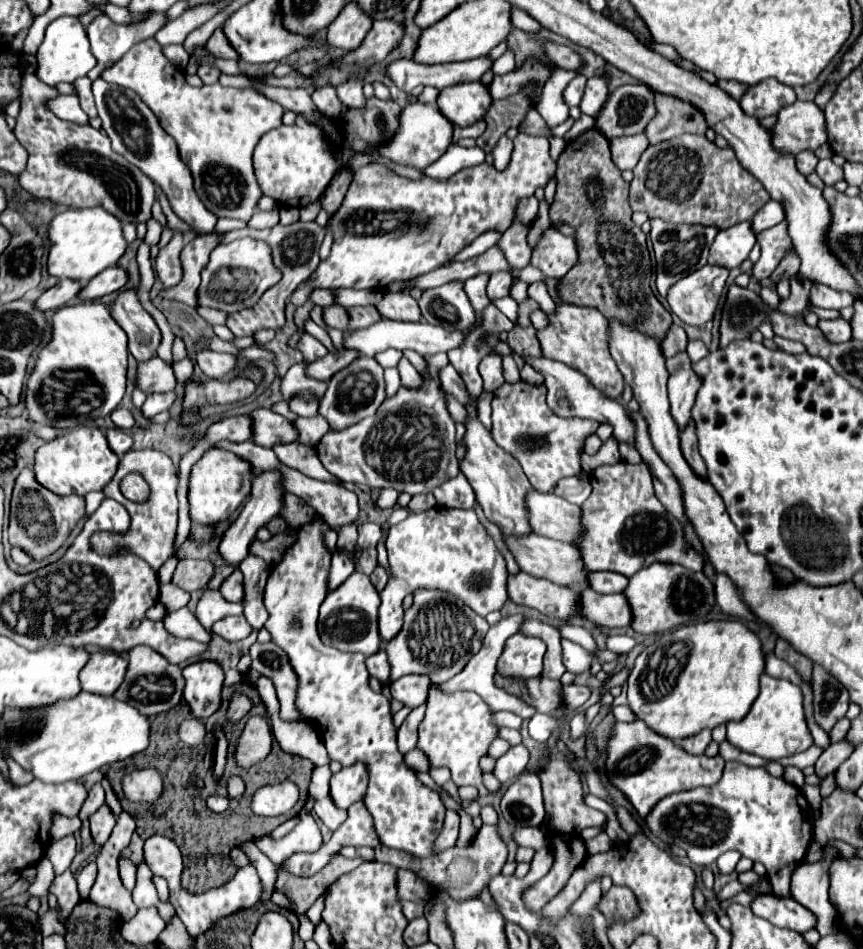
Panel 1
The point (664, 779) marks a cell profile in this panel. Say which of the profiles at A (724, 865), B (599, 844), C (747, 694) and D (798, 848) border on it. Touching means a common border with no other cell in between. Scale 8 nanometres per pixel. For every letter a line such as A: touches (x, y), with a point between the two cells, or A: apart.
A: apart
B: apart
C: touches (655, 731)
D: touches (687, 790)

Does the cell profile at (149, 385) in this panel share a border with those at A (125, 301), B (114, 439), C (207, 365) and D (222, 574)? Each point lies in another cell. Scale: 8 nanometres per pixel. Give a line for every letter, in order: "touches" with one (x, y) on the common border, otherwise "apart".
A: touches (148, 359)
B: apart
C: apart
D: apart

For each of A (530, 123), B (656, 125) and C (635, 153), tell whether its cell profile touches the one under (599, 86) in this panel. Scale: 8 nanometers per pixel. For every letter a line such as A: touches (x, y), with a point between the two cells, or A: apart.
A: apart
B: apart
C: apart

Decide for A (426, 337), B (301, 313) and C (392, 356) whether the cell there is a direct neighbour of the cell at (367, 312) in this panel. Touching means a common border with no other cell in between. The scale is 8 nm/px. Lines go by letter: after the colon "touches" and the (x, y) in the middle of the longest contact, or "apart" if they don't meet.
A: touches (363, 327)
B: apart
C: apart

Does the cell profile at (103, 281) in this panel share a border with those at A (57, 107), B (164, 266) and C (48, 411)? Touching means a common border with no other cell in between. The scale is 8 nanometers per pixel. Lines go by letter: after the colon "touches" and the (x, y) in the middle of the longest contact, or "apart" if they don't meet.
A: apart
B: apart
C: touches (86, 300)

